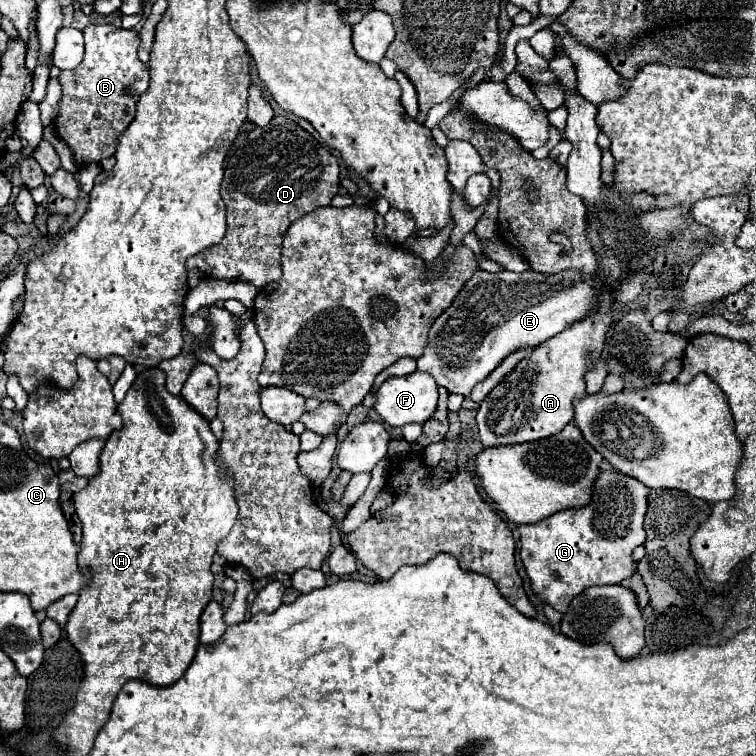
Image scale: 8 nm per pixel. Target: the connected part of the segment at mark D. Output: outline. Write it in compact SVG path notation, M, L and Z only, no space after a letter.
M274 117L266 127L256 127L256 129L252 129L252 131L248 133L248 137L246 137L246 143L244 143L240 149L236 149L236 151L228 157L228 161L226 161L226 171L224 171L224 181L222 181L222 199L224 199L224 203L226 203L228 231L226 231L222 243L218 243L218 245L214 245L214 247L208 247L204 253L198 253L198 255L190 257L190 259L186 261L186 269L188 269L188 271L190 271L190 269L200 269L206 277L212 277L212 279L246 281L246 283L252 283L256 289L262 289L262 287L278 281L278 279L282 277L282 269L280 269L280 249L282 249L282 237L284 237L286 229L288 229L296 219L300 219L300 215L306 215L306 213L314 211L314 209L318 209L318 207L322 207L322 205L328 205L328 203L332 201L332 197L338 193L338 173L340 173L340 169L338 169L338 159L336 159L330 151L326 151L326 147L320 145L320 143L318 143L308 131L304 131L296 121L292 121L292 119L288 119L288 117Z

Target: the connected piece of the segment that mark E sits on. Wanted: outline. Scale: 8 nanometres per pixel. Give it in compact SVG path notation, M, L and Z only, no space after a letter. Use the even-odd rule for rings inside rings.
M478 269L452 305L432 323L418 369L432 375L438 387L468 397L472 387L490 375L508 355L534 347L576 319L586 317L594 305L592 279L594 273L582 277L580 271L572 269L554 275L540 275L532 269L524 273L488 273Z

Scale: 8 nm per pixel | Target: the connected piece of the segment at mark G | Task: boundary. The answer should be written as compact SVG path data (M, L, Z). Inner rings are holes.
M600 471L592 499L584 507L558 511L538 523L518 525L520 557L532 591L556 611L564 613L570 601L592 585L616 585L636 571L632 549L646 541L642 529L650 489L620 471Z

